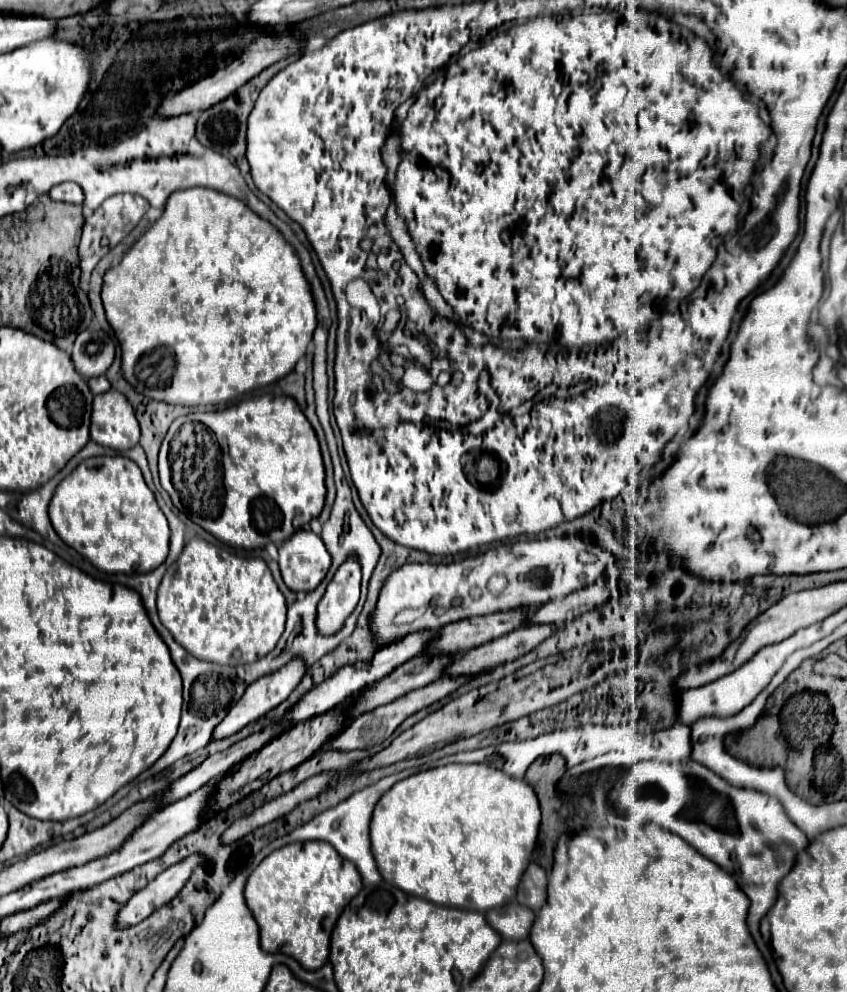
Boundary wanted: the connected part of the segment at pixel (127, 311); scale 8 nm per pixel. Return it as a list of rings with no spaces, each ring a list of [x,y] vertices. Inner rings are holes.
[[[210,188],[176,190],[168,198],[162,216],[134,242],[134,246],[124,254],[120,264],[116,268],[110,268],[104,274],[102,302],[104,302],[106,318],[122,350],[122,376],[126,378],[126,382],[138,394],[144,394],[156,402],[182,404],[182,406],[228,402],[252,388],[266,386],[270,382],[284,378],[288,372],[294,370],[296,362],[306,354],[306,348],[312,340],[312,332],[316,328],[316,308],[314,308],[312,292],[304,278],[304,272],[300,268],[300,260],[294,248],[280,236],[280,232],[272,224],[262,220],[246,204]]]

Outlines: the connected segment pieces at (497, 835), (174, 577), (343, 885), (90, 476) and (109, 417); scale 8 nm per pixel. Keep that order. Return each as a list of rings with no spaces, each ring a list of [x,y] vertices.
[[[446,764],[446,766],[440,766],[440,768],[418,772],[410,778],[404,778],[402,782],[394,784],[380,798],[380,802],[374,808],[372,824],[370,824],[370,842],[372,842],[374,858],[378,862],[378,868],[382,870],[382,878],[386,882],[396,884],[398,888],[406,890],[406,894],[410,894],[410,896],[420,896],[420,898],[426,898],[428,902],[434,902],[434,904],[440,904],[440,906],[452,906],[452,908],[462,908],[462,910],[478,910],[478,912],[486,912],[486,910],[498,908],[498,906],[506,906],[508,902],[512,902],[516,898],[522,876],[524,876],[528,864],[532,862],[532,854],[536,850],[538,834],[540,834],[540,804],[538,804],[538,798],[536,798],[536,792],[532,790],[532,786],[526,784],[524,780],[510,778],[508,774],[504,774],[496,768],[490,768],[486,764]]]
[[[192,538],[160,582],[158,614],[174,640],[196,658],[240,666],[276,648],[284,632],[286,600],[262,558],[242,558],[202,538]]]
[[[310,840],[310,842],[294,842],[286,844],[278,850],[274,850],[270,856],[266,856],[258,868],[250,874],[244,896],[246,904],[252,910],[258,926],[260,926],[260,946],[266,952],[278,952],[288,954],[296,958],[306,970],[318,970],[322,968],[330,958],[330,936],[332,930],[342,914],[342,910],[350,904],[350,900],[362,890],[362,876],[358,868],[344,860],[334,846],[322,842],[322,840]]]
[[[96,456],[80,462],[54,492],[50,520],[58,536],[104,572],[150,572],[168,556],[170,528],[142,472],[130,458]]]
[[[114,388],[94,396],[90,440],[112,450],[128,450],[138,444],[140,428],[134,408],[126,396]]]

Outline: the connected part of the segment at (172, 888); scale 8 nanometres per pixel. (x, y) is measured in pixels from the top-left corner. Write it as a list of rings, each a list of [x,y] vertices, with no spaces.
[[[190,854],[182,862],[170,866],[162,874],[158,874],[140,894],[134,894],[130,902],[120,910],[116,922],[120,928],[132,926],[142,922],[146,916],[150,916],[154,910],[170,902],[186,884],[186,880],[192,876],[194,868],[200,866],[204,860],[202,854]]]

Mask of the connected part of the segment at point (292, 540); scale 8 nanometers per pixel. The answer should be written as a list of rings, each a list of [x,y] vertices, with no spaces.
[[[300,528],[280,548],[280,572],[284,584],[294,592],[314,590],[330,568],[330,554],[320,536]]]

